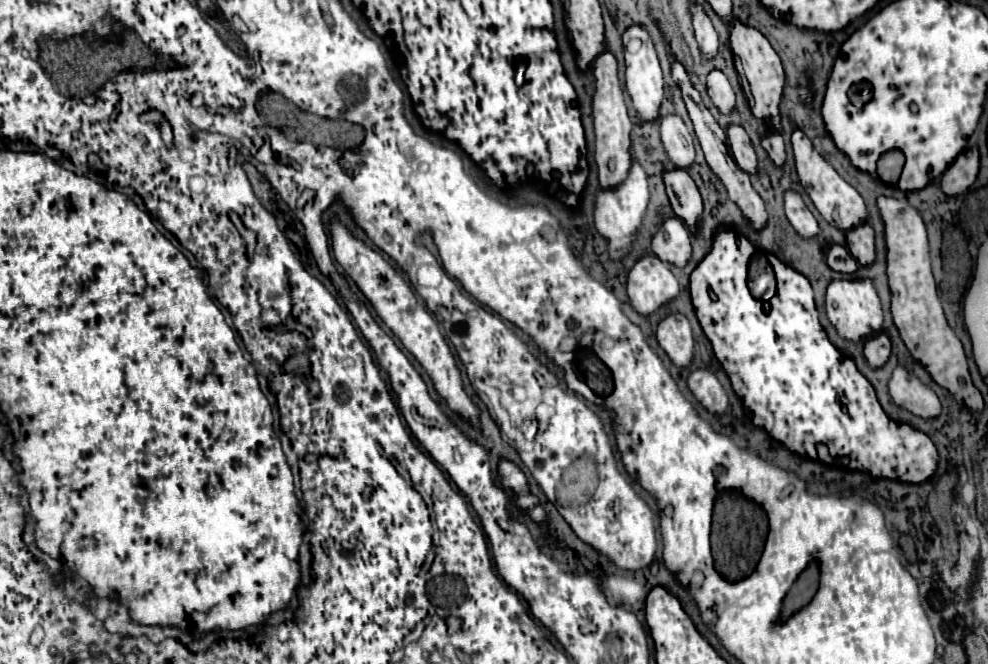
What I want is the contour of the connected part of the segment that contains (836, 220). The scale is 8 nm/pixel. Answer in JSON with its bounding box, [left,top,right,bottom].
[791,130,867,232]

